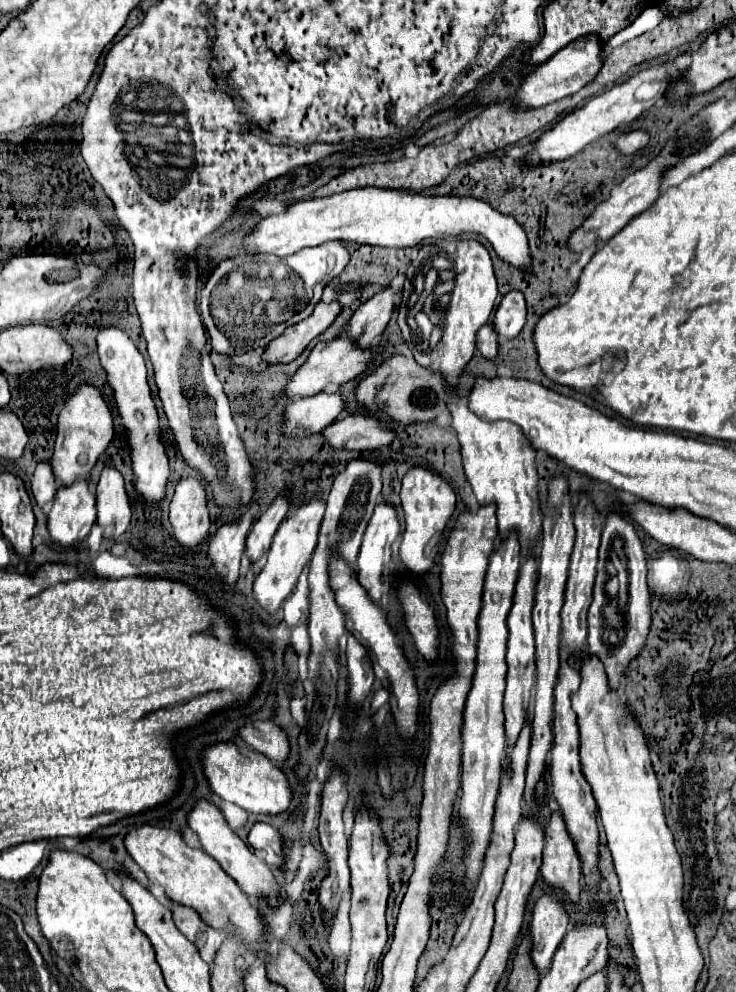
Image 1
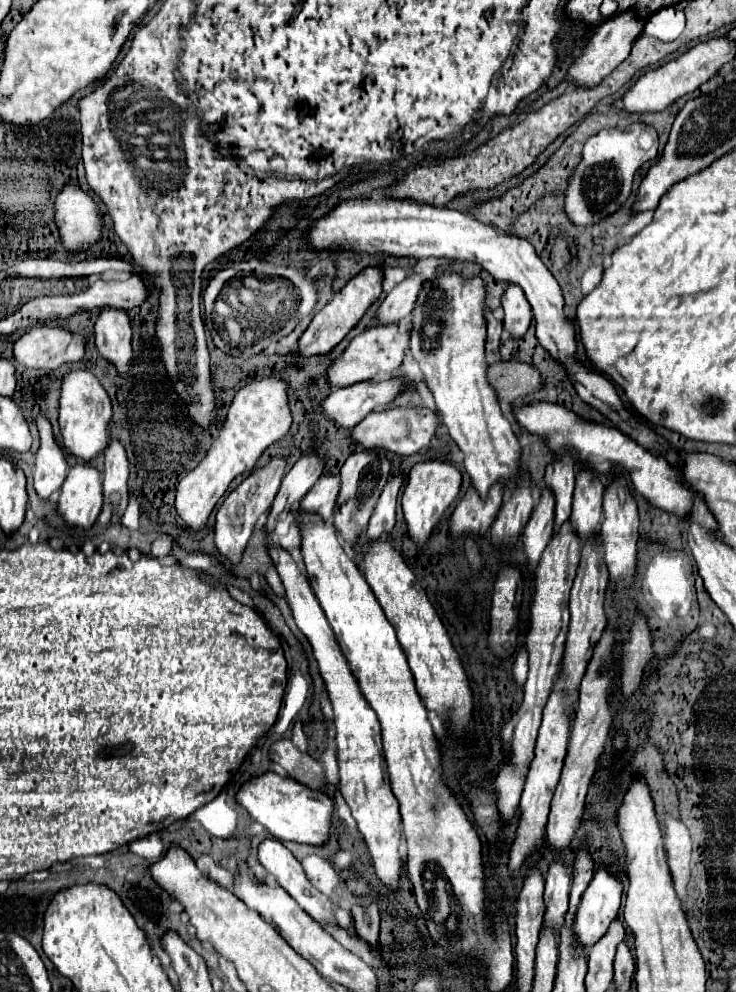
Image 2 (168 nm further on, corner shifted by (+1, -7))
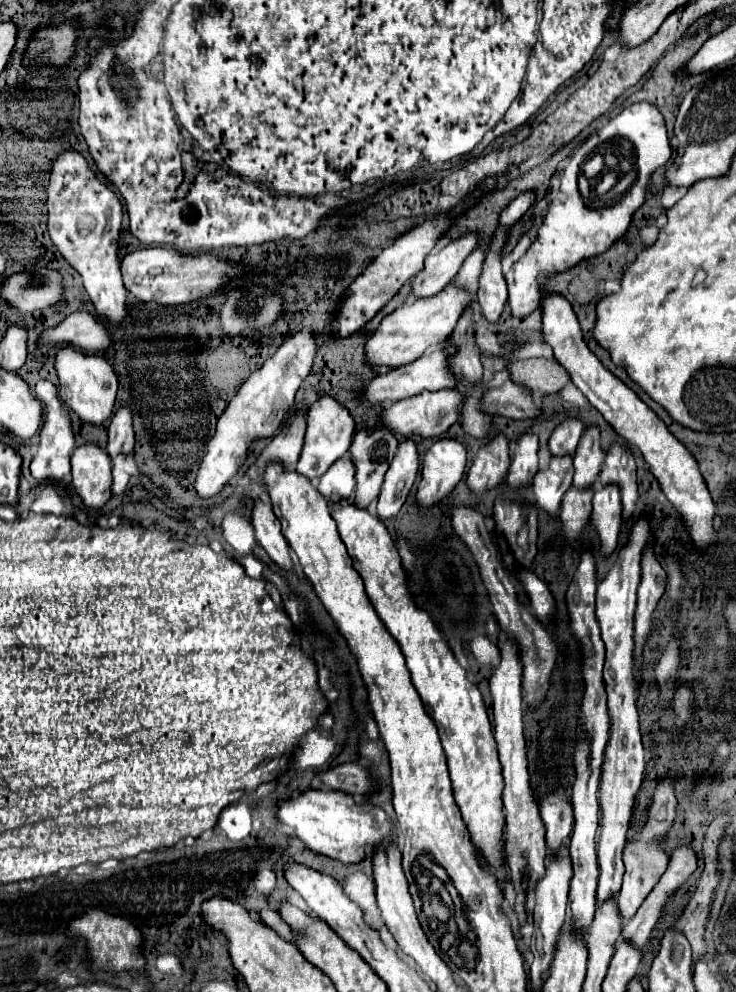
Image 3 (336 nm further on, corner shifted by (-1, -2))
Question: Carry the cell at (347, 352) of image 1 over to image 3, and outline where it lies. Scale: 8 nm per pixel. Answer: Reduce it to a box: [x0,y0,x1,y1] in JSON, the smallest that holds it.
[364,285,474,367]

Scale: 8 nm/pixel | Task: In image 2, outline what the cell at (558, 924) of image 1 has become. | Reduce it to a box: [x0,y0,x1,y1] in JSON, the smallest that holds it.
[544,860,570,930]

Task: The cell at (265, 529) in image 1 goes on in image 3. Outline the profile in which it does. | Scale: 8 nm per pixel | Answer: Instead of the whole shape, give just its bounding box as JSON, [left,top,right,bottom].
[296,397,354,479]

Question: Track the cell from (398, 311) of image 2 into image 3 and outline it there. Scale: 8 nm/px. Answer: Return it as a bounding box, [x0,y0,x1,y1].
[410,233,476,299]

